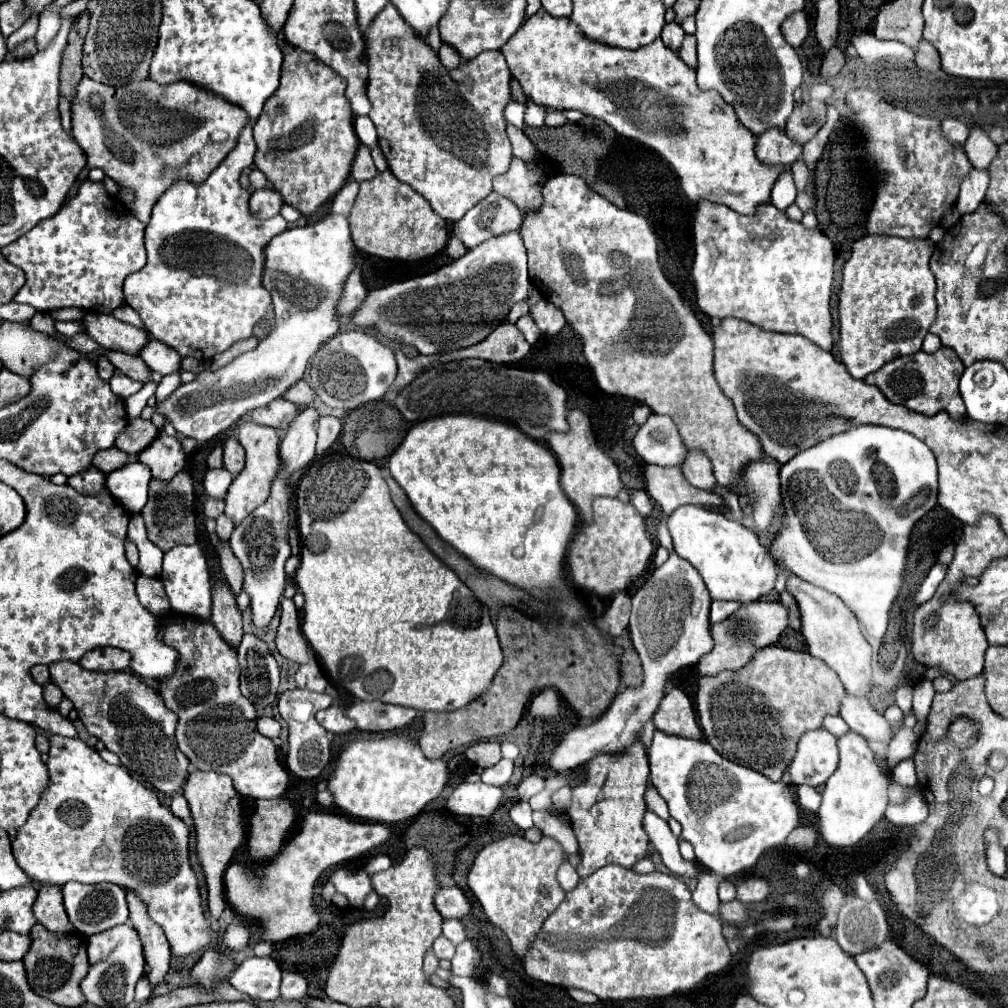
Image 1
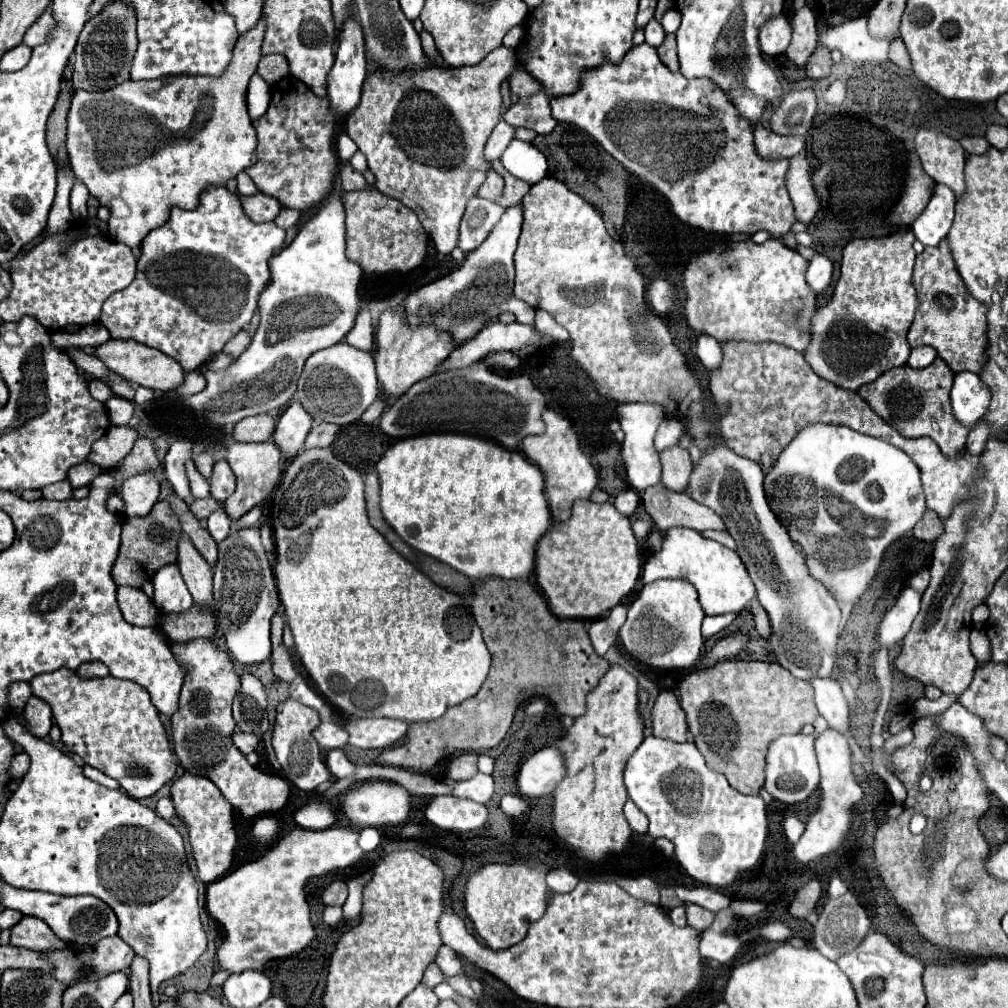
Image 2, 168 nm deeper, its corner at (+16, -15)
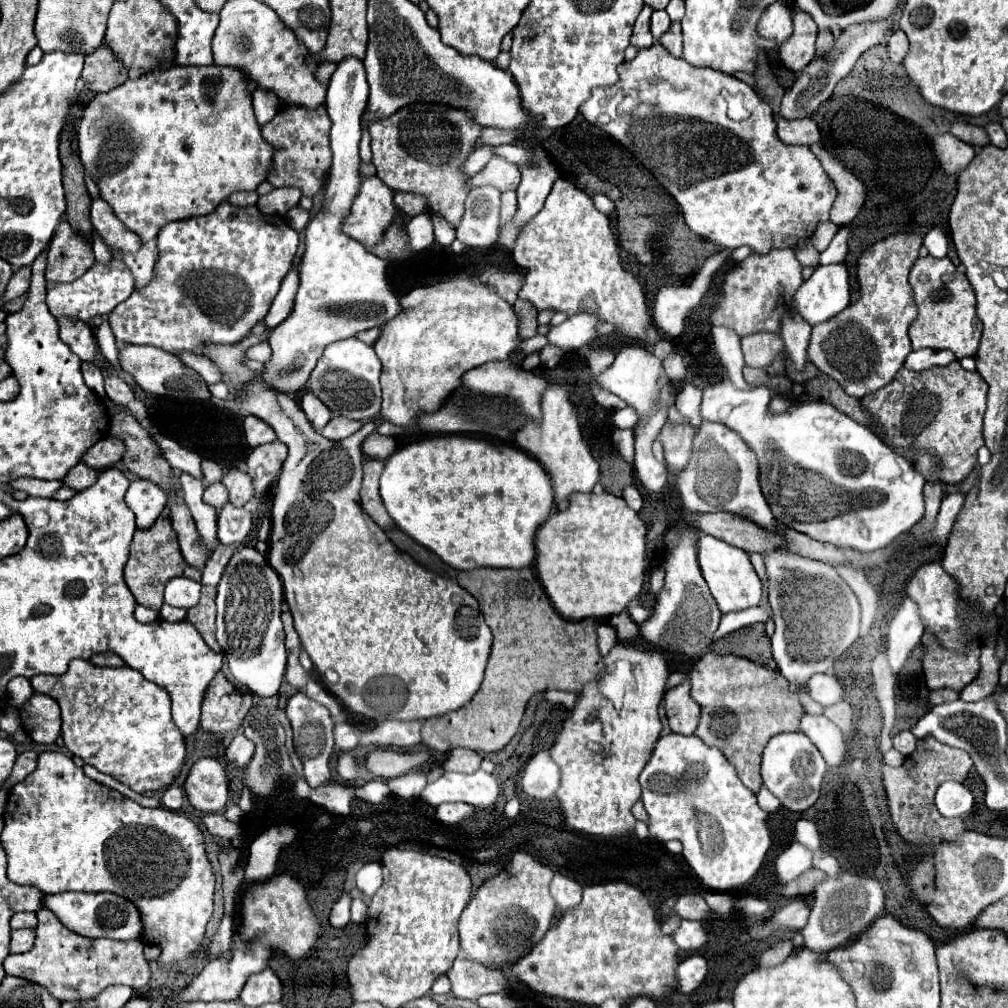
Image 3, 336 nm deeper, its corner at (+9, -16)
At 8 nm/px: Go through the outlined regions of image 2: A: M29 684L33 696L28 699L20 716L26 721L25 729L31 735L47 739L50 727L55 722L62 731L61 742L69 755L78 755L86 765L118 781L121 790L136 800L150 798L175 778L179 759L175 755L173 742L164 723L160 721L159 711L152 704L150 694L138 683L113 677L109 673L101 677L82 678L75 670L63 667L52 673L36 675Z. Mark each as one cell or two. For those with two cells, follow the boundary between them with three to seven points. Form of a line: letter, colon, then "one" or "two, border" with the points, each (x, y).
A: two, border (33, 696), (38, 696), (50, 707), (54, 721)

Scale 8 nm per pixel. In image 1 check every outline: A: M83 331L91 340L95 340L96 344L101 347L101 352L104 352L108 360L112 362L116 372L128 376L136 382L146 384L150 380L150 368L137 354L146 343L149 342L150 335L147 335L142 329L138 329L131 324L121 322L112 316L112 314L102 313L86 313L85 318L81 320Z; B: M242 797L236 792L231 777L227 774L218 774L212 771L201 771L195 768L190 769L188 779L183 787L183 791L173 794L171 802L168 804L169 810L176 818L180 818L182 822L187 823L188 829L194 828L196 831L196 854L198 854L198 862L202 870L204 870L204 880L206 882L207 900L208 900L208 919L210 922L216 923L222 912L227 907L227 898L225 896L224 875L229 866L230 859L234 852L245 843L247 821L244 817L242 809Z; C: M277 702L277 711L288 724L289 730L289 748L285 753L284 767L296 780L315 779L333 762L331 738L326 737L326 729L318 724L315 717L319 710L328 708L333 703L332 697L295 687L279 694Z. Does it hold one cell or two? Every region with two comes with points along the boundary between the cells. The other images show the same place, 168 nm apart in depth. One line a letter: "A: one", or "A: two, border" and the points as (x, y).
A: two, border (104, 352), (119, 350), (136, 355)
B: two, border (182, 792), (189, 808), (192, 827)
C: one

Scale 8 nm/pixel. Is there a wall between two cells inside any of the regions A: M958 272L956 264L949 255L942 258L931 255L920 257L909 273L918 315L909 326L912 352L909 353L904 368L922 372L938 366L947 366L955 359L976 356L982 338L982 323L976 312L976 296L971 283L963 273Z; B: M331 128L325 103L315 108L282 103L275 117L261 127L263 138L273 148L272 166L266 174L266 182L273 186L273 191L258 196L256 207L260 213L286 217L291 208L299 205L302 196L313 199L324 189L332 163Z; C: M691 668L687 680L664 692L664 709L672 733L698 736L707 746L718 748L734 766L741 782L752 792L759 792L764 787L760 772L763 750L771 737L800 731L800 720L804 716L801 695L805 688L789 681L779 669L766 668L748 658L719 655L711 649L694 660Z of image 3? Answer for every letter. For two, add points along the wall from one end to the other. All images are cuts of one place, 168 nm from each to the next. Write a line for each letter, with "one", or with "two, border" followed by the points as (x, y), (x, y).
A: two, border (912, 351), (923, 347), (945, 348), (955, 358)
B: two, border (273, 189), (281, 186), (294, 186), (302, 195)
C: two, border (687, 679), (689, 682), (689, 695), (699, 707), (700, 712), (694, 734)

